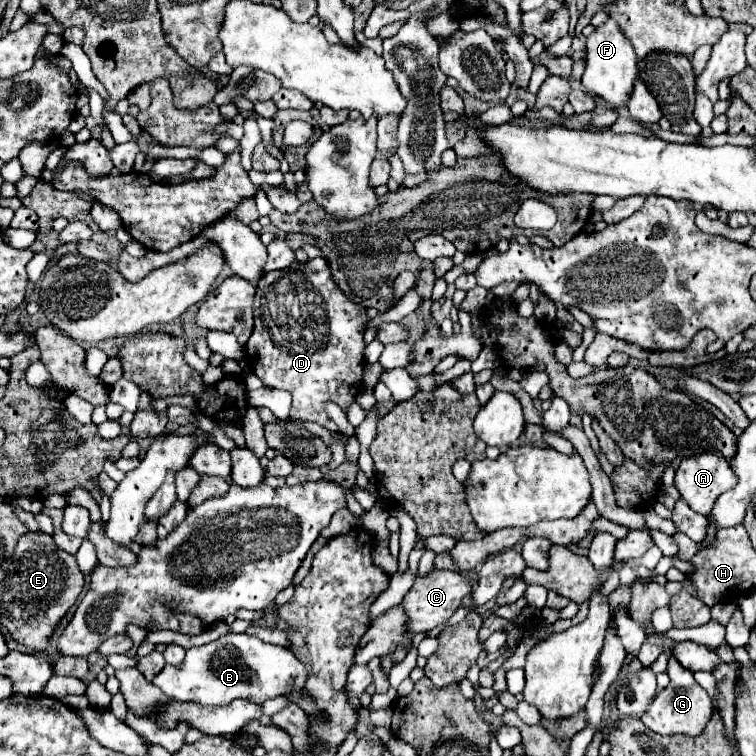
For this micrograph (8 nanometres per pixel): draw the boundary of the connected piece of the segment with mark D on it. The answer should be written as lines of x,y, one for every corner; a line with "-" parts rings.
314,258
306,264
294,262
286,272
268,272
258,282
258,292
254,300
254,332
246,342
248,364
254,374
268,388
282,388
292,394
290,418
316,422
330,432
338,432
338,426
330,420
324,410
326,402
338,404
342,410
356,400
362,390
362,370
364,370
364,326
368,324
366,308
348,300
338,284
334,282
326,260

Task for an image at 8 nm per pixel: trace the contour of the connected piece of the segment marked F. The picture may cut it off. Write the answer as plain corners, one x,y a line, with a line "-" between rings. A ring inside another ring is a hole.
608,18
586,38
586,70
582,76
582,84
586,92
594,92
596,96
604,98
610,106
618,108
630,100
632,84
638,74
636,62
638,58
630,46
630,40
622,36
620,26
612,18

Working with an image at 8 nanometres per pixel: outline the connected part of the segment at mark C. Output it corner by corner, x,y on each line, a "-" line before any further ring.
414,548
410,554
410,570
418,576
412,590
406,594
402,606
408,612
408,630
412,634
416,632
428,632
444,622
450,620
450,616
462,606
462,600
466,596
472,594
472,582
460,574
460,572
452,572
452,570
432,570
428,576
420,576
418,574
418,560
420,560
420,548

